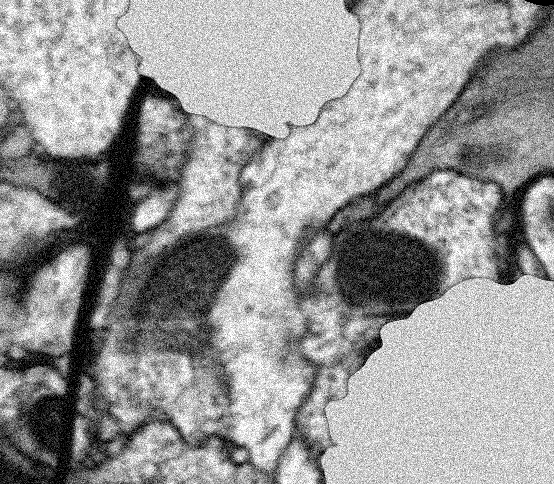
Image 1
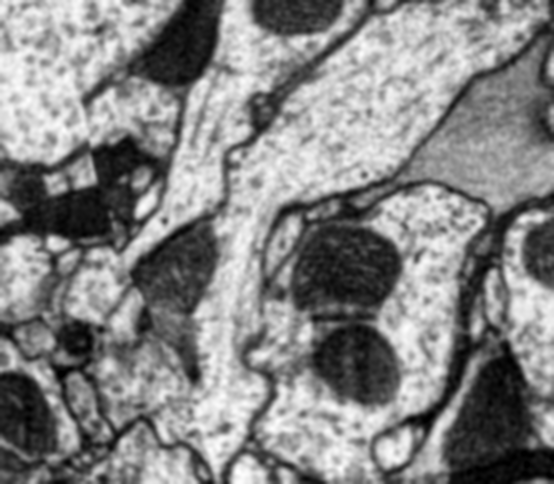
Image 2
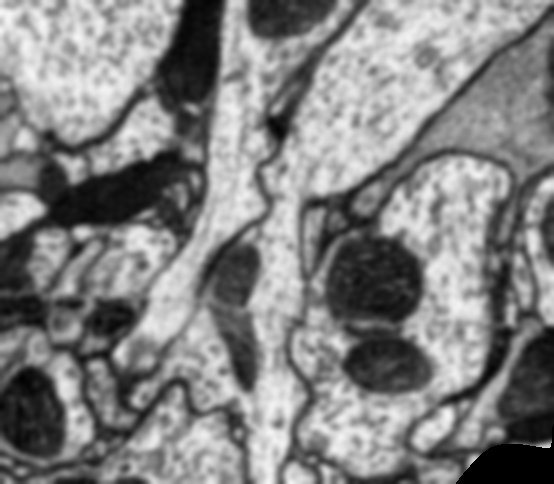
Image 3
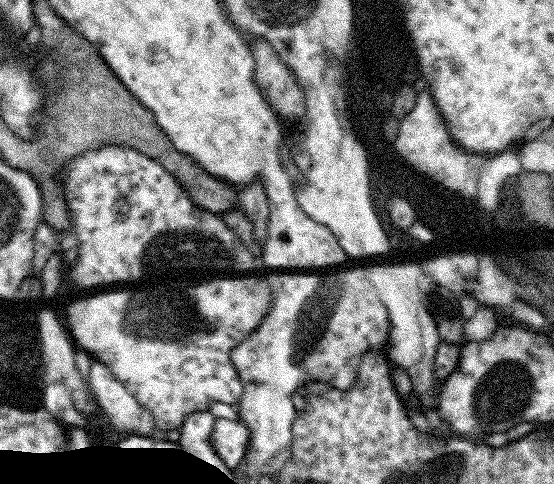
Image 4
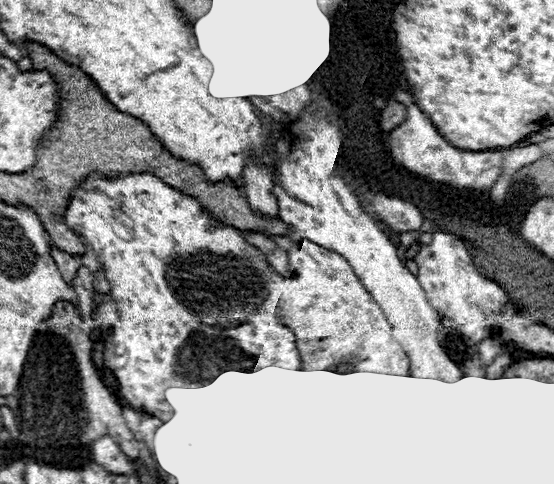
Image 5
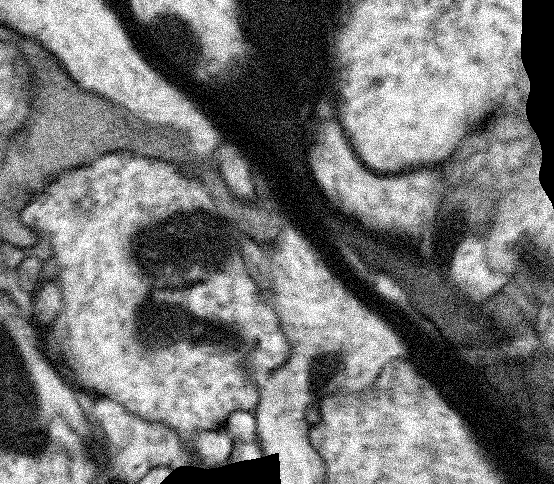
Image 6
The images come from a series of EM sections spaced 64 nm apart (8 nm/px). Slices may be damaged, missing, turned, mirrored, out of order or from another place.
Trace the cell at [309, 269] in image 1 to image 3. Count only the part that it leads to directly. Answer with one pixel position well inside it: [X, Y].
[313, 222]

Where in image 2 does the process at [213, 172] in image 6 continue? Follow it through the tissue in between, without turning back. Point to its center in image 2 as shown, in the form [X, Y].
[484, 146]

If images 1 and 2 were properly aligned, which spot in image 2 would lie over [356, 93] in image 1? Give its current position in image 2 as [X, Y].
[352, 102]

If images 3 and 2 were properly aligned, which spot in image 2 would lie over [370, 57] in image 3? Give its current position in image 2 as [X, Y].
[364, 76]

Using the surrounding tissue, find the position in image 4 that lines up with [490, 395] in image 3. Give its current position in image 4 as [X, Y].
[59, 350]

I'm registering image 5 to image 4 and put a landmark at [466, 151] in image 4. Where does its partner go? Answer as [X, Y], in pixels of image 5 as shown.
[474, 151]

